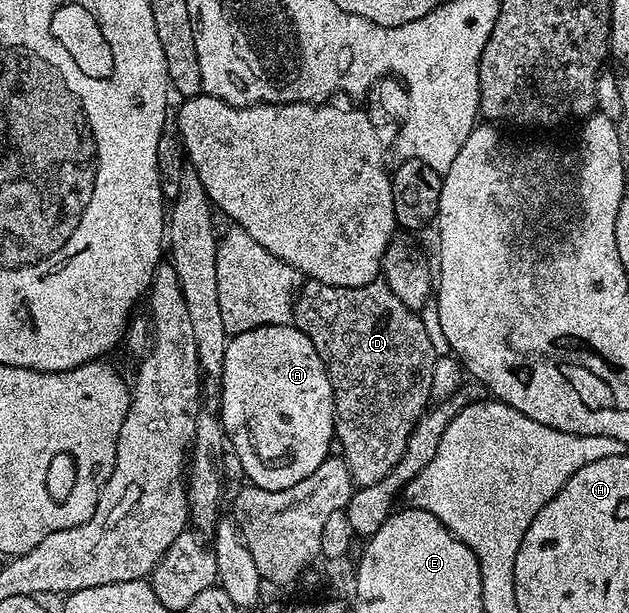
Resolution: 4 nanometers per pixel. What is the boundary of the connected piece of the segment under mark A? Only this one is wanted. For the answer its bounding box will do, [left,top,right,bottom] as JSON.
[218,324,335,491]

